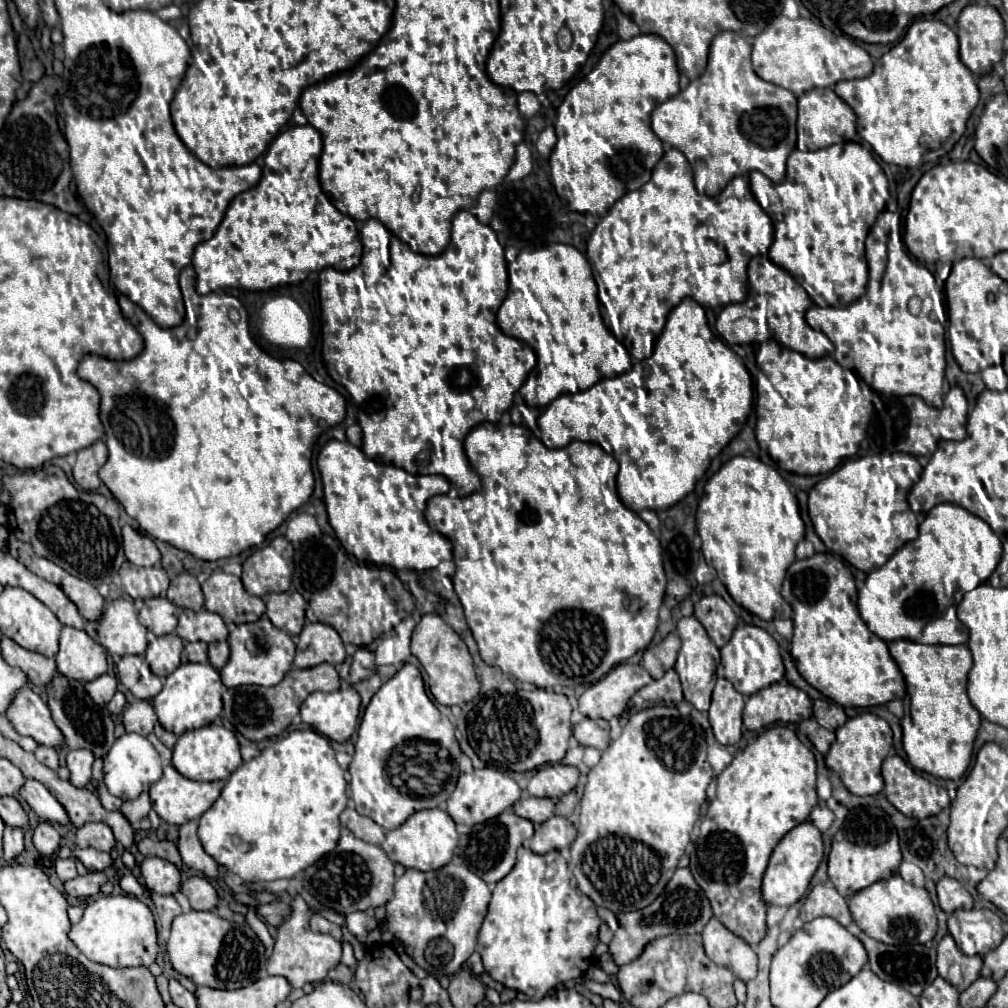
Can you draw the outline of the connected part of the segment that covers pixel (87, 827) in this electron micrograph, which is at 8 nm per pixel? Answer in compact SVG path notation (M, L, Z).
M89 822L83 824L77 830L77 842L79 848L95 848L95 850L103 850L103 852L111 852L115 848L115 836L113 830L103 824L103 822Z

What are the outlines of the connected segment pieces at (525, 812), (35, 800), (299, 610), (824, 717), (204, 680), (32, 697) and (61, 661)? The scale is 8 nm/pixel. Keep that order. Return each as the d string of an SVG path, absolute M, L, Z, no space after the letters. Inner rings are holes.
M521 798L517 800L517 804L513 804L513 812L521 818L527 818L535 824L541 824L545 822L547 818L553 816L553 810L555 810L555 802L549 800L549 798Z
M27 780L25 786L21 788L21 798L27 800L27 804L31 806L31 810L45 822L51 824L61 824L67 826L71 824L65 808L59 804L59 800L47 790L47 786L43 786L37 780Z
M281 592L269 594L267 602L267 616L269 620L285 630L287 634L299 634L305 624L305 600L299 592Z
M819 698L813 702L813 718L827 730L837 730L847 720L843 708L827 698Z
M209 663L181 664L173 674L165 678L163 690L153 698L153 708L161 726L175 736L181 736L187 730L195 730L211 724L223 708L222 694L226 687L220 674Z
M23 686L15 692L9 708L5 710L5 716L13 724L17 734L31 736L37 744L55 748L63 746L63 734L55 726L49 706L31 688Z
M63 626L59 652L57 652L57 670L79 682L95 680L107 672L107 656L103 646L93 642L87 632Z

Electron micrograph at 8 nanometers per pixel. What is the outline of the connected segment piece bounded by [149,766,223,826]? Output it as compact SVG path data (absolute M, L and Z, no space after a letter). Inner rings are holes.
M167 766L163 770L163 776L151 786L149 790L149 796L151 796L151 802L153 802L153 810L169 824L185 824L193 818L199 818L221 794L221 788L223 788L223 782L217 780L217 782L195 782L195 780L189 780L185 776L181 776L173 766Z

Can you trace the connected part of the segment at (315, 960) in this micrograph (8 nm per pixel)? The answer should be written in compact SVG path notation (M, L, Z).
M301 896L293 898L291 906L293 906L293 916L289 920L285 920L283 924L279 924L273 954L267 960L267 972L287 978L293 988L301 988L305 982L315 984L315 982L321 982L327 978L327 972L333 966L337 966L341 960L341 942L337 942L329 934L311 930L309 918L313 916L313 912Z

